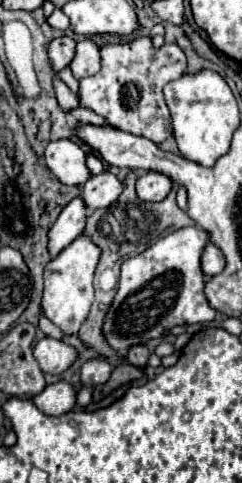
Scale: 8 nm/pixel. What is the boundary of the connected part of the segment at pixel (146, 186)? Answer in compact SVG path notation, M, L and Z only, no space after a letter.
M149 170L137 180L137 196L145 202L161 202L173 186L173 180L161 172Z

